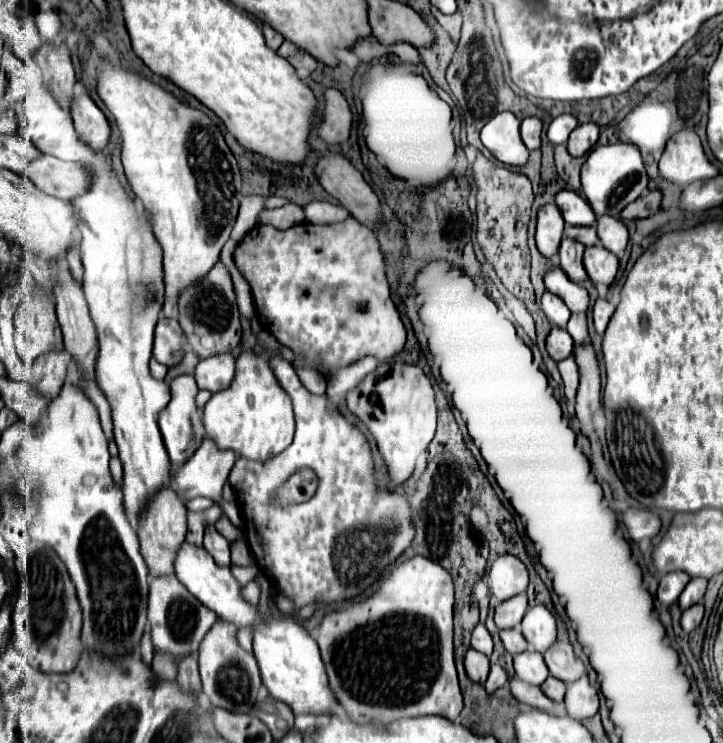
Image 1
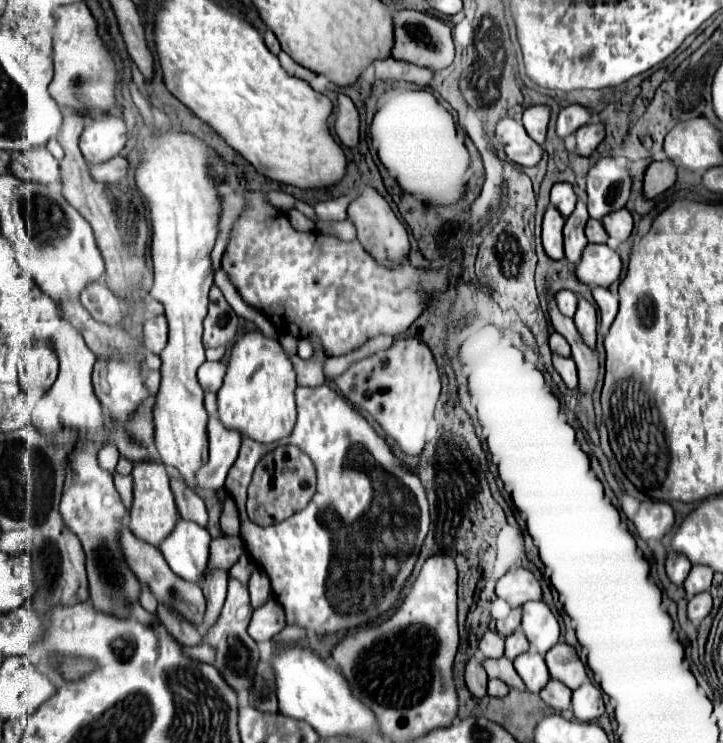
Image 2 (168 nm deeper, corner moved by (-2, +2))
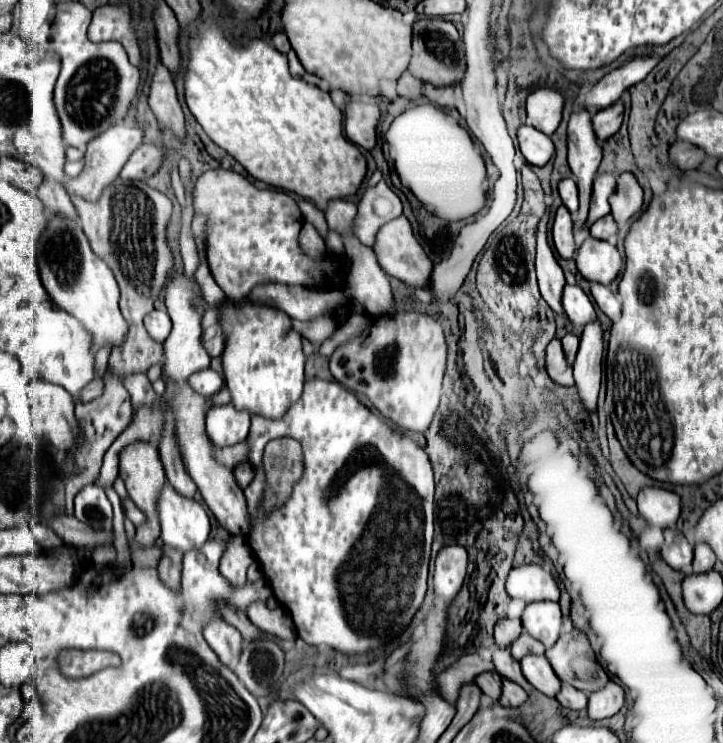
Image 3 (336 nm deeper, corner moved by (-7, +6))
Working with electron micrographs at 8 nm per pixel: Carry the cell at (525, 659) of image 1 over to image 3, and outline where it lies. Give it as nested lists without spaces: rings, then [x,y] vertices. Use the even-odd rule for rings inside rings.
[[[524,656],[520,660],[522,664],[522,672],[526,676],[526,680],[540,692],[544,692],[546,696],[556,696],[560,692],[560,678],[556,676],[556,672],[552,670],[550,662],[546,660],[546,656]]]

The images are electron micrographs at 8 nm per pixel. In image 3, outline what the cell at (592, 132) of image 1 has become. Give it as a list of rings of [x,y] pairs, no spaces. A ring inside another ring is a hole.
[[[622,100],[614,102],[614,104],[608,106],[608,108],[598,110],[598,112],[592,116],[592,124],[594,124],[594,132],[596,132],[598,140],[604,142],[606,138],[614,136],[614,134],[620,130],[622,118],[624,118],[624,104],[622,104]]]

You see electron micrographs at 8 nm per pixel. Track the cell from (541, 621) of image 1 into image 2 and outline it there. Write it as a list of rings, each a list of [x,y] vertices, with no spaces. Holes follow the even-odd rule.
[[[541,600],[527,602],[523,606],[523,632],[529,640],[529,644],[539,652],[545,654],[549,648],[553,648],[559,640],[559,624],[555,614],[549,610],[549,606]]]

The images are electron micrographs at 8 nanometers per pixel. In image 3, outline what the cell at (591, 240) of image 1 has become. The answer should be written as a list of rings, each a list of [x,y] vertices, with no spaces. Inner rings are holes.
[[[610,214],[604,216],[604,218],[600,218],[600,220],[590,228],[590,236],[598,238],[598,240],[610,240],[610,238],[616,236],[616,232],[618,232],[618,226],[616,226],[616,222],[614,222],[614,218],[612,218]]]

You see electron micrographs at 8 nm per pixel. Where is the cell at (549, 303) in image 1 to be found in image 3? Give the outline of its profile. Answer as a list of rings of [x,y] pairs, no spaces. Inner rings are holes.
[[[568,284],[564,286],[562,308],[574,326],[584,326],[590,320],[596,320],[594,306],[580,286],[568,286]]]

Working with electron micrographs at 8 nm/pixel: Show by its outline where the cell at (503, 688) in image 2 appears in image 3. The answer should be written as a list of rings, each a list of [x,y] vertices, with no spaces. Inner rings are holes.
[[[502,678],[502,698],[500,704],[504,708],[518,708],[528,700],[528,692],[522,690],[518,684]]]

